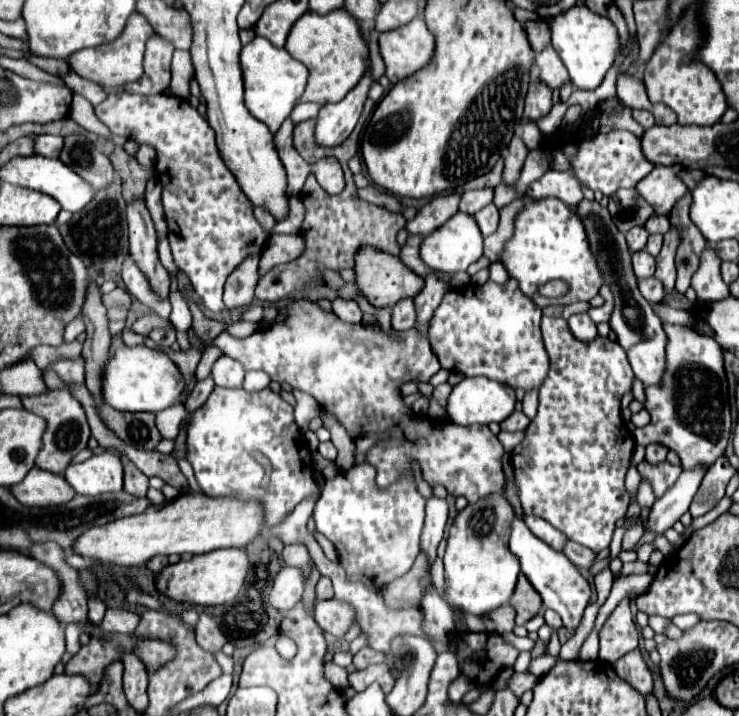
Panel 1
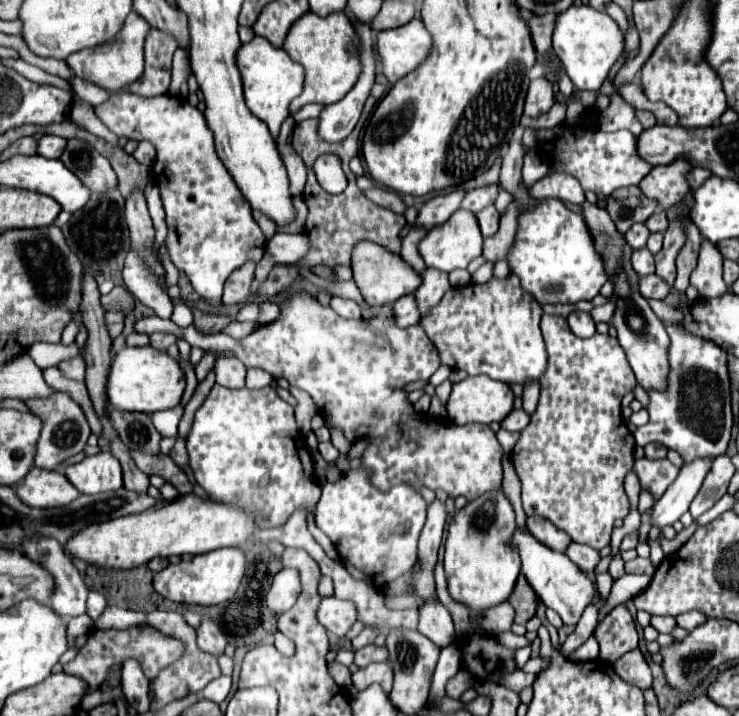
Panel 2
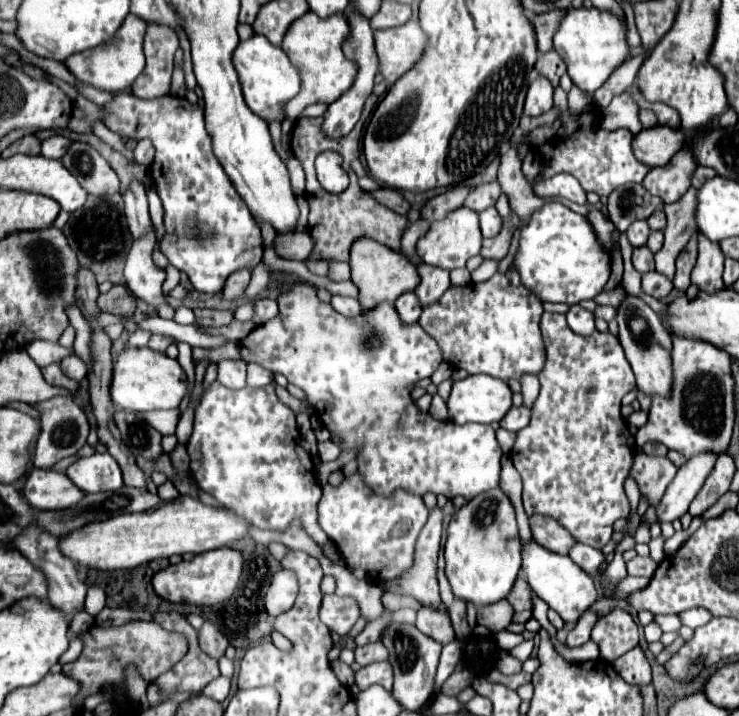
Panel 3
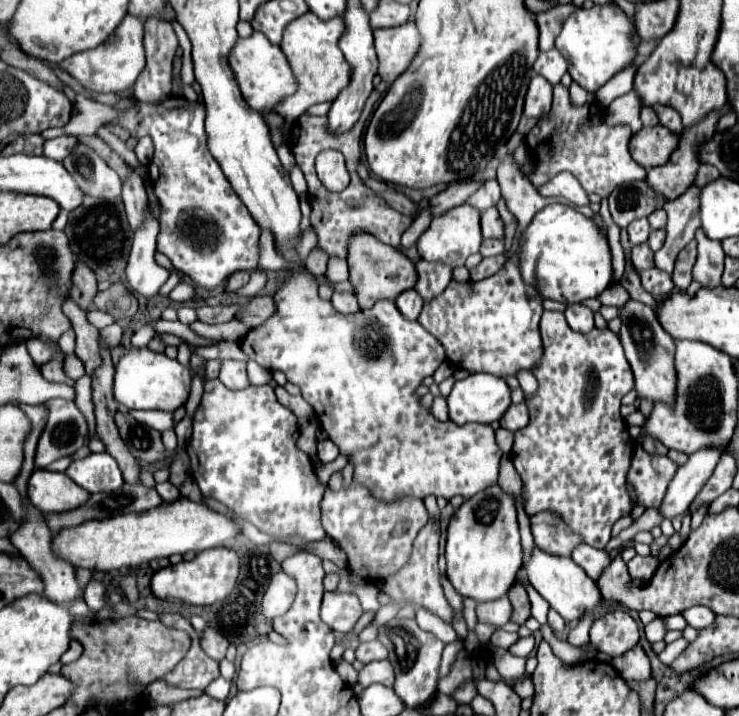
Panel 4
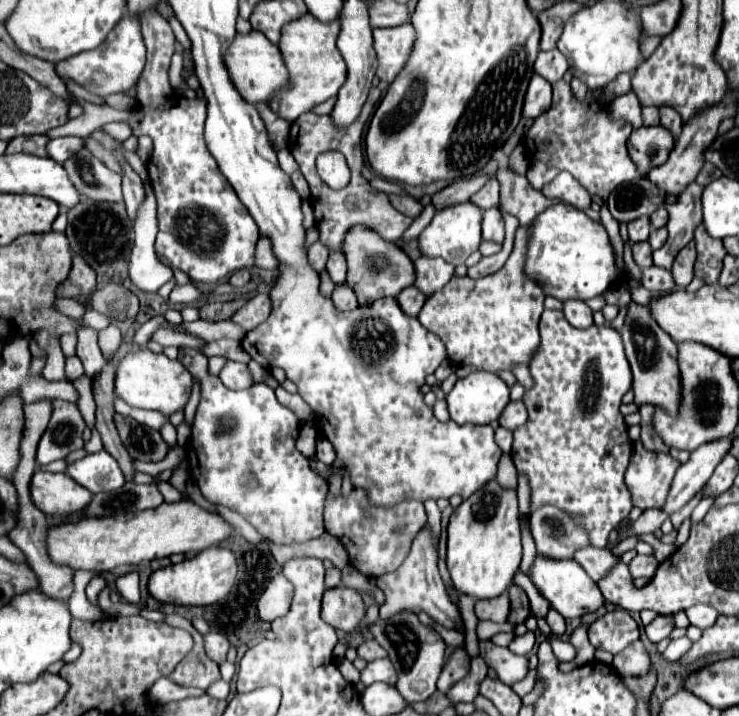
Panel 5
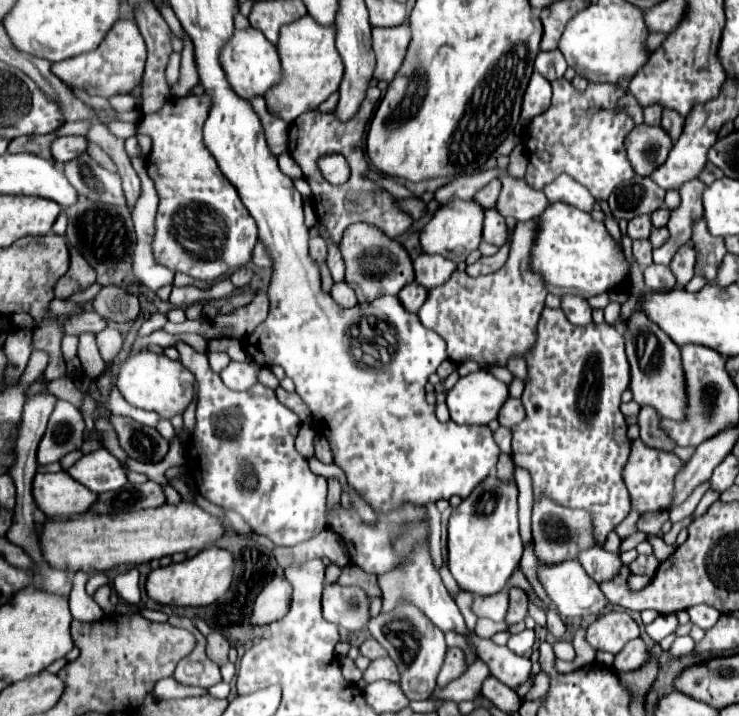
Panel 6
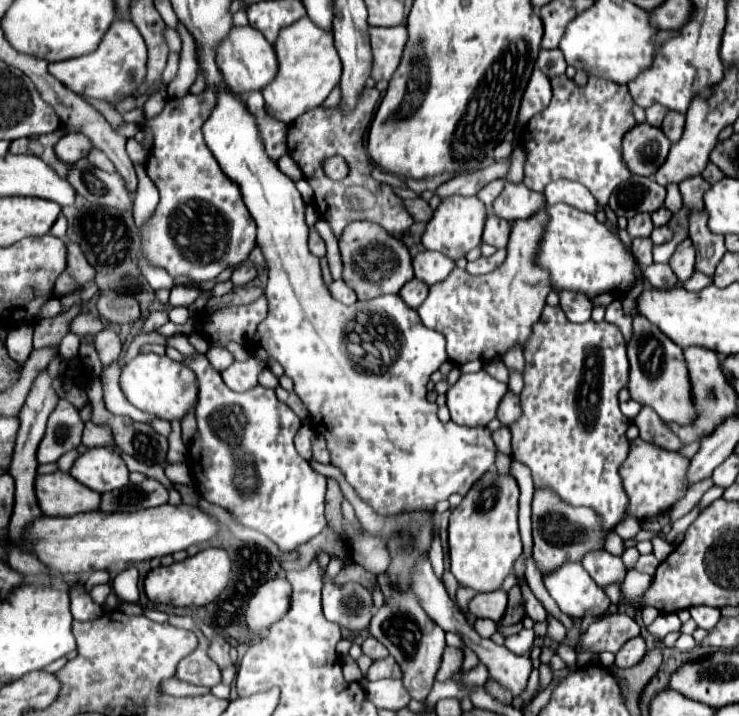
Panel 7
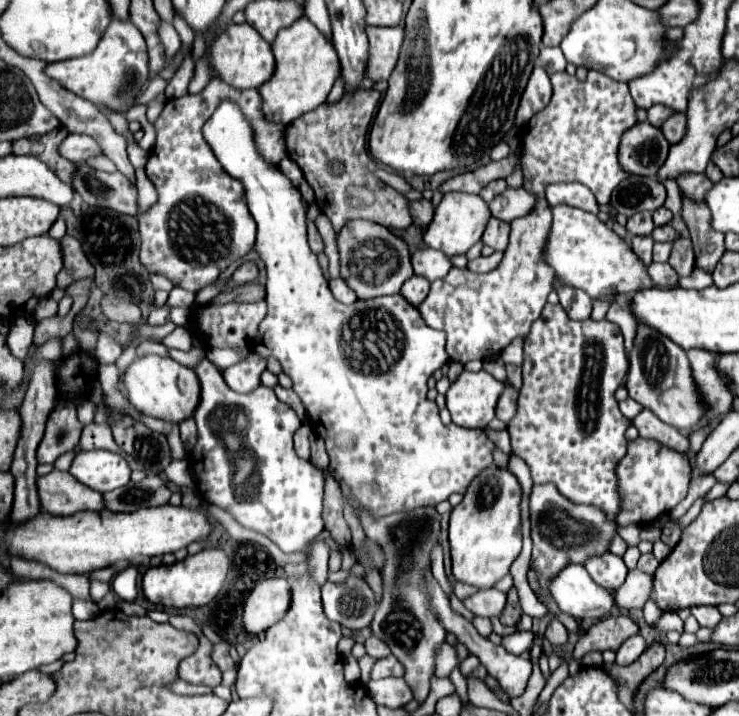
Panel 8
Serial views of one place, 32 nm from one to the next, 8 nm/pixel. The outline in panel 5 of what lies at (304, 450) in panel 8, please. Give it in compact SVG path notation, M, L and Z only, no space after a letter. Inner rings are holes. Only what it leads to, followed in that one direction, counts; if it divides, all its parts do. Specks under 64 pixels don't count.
M312 424L302 426L300 436L298 436L298 442L296 442L296 448L304 456L308 456L308 458L312 458L316 454L316 428Z

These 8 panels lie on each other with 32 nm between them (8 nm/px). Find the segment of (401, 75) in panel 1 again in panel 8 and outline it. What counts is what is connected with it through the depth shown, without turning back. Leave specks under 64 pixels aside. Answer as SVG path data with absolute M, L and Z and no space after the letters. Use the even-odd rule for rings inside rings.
M392 26L392 28L366 28L368 40L370 40L370 58L368 58L368 78L374 82L388 80L398 56L400 46L404 42L404 26Z

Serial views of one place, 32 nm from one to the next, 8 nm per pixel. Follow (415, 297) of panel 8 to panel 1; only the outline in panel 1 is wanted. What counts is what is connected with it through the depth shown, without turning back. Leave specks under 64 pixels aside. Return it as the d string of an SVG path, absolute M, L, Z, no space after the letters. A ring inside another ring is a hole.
M400 300L392 308L392 328L396 332L410 330L416 320L416 310L414 310L414 300Z

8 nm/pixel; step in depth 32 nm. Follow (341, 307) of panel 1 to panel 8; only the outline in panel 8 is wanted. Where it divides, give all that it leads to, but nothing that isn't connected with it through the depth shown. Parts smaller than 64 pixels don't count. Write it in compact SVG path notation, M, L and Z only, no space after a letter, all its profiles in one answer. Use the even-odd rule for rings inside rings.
M342 278L338 280L330 280L330 292L334 294L336 300L340 300L342 304L354 304L358 298L356 294L346 286L346 282Z

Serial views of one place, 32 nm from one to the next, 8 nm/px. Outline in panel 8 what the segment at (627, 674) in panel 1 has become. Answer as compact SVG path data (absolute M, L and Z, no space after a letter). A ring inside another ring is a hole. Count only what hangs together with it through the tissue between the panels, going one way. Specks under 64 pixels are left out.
M640 634L628 638L616 652L616 664L618 666L630 666L632 662L636 662L646 650L646 642Z

